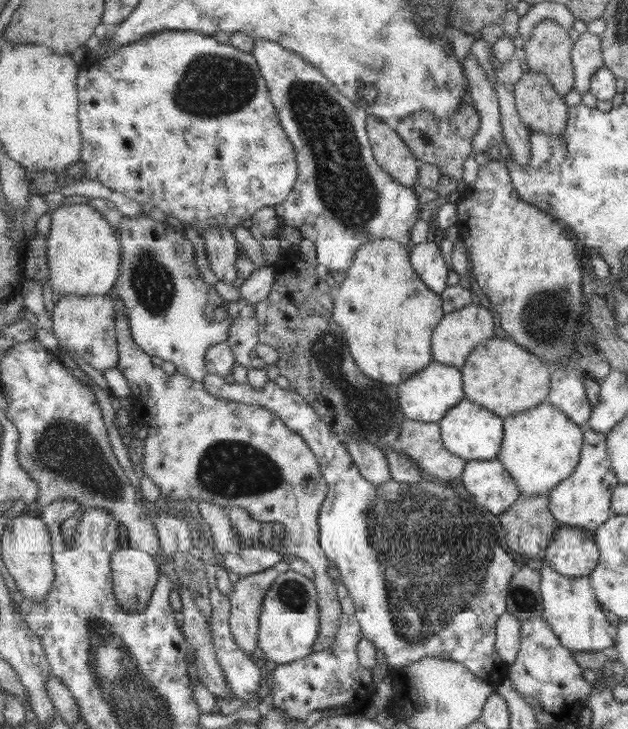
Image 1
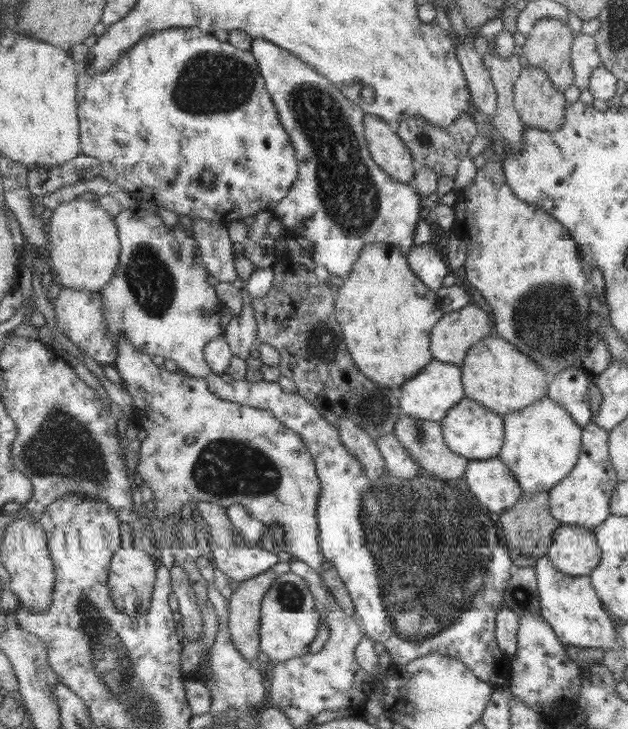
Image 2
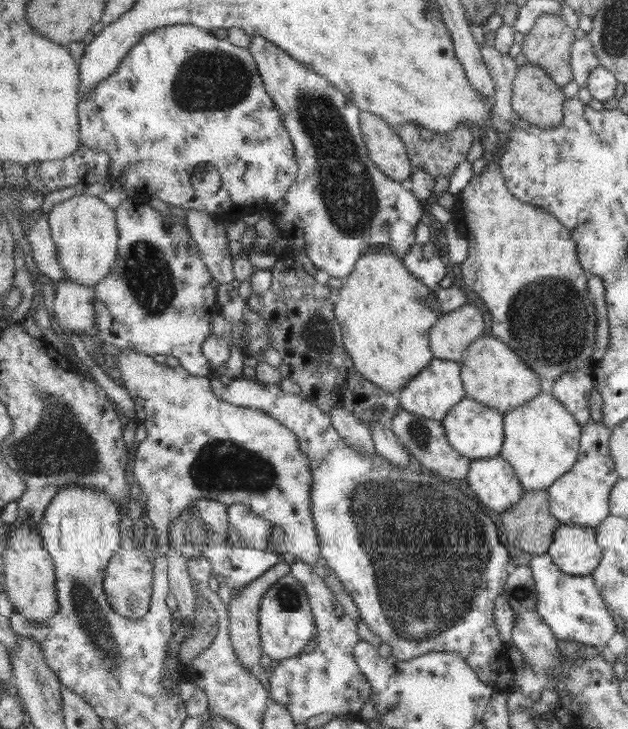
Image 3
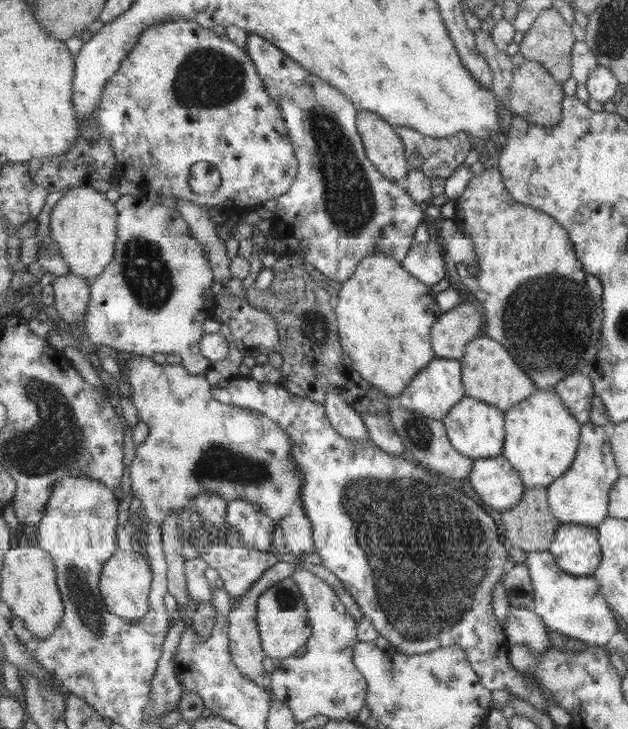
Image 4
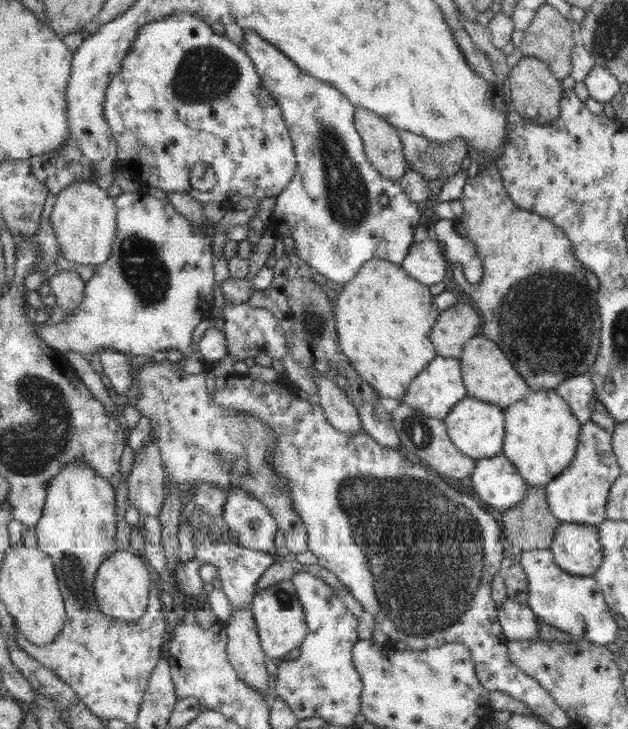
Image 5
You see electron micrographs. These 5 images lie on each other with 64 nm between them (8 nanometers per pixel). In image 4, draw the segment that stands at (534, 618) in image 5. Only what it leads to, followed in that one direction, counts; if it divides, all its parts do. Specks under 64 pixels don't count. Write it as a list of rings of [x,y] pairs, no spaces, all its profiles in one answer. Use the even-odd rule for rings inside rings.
[[[511,606],[511,614],[507,618],[507,626],[504,627],[511,645],[529,646],[535,654],[545,654],[547,650],[554,648],[549,630],[535,611],[515,606]]]

